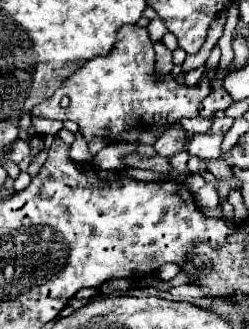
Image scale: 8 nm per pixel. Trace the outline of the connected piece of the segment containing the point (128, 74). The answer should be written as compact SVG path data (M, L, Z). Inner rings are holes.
M122 26L118 32L118 42L108 56L86 62L78 72L74 72L74 76L64 80L52 98L36 105L31 114L32 117L63 122L74 120L86 140L106 138L112 142L134 126L140 130L150 130L150 126L170 126L182 118L198 116L200 102L212 92L210 80L214 74L216 70L210 70L206 80L198 86L180 86L172 76L158 80L154 74L154 48L146 28ZM64 96L70 98L66 108L60 106Z

